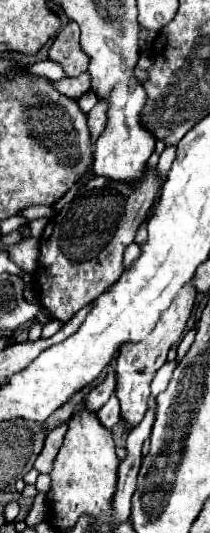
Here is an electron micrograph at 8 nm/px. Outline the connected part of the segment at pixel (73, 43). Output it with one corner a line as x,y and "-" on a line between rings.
68,22
58,32
48,50
48,58
60,62
64,66
66,76
80,76
82,72
88,70
90,58
80,48
80,28
76,22

